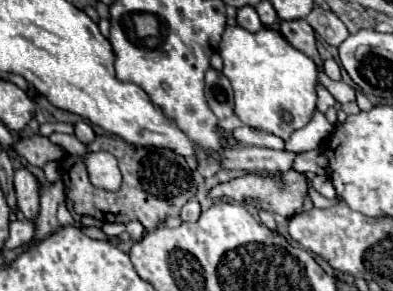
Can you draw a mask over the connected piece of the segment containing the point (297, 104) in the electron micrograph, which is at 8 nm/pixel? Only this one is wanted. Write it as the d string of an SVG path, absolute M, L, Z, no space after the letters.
M238 24L226 26L220 40L220 56L224 60L222 74L234 88L234 112L244 124L288 140L294 130L310 122L316 112L318 66L278 30L262 26L258 32L246 32Z

